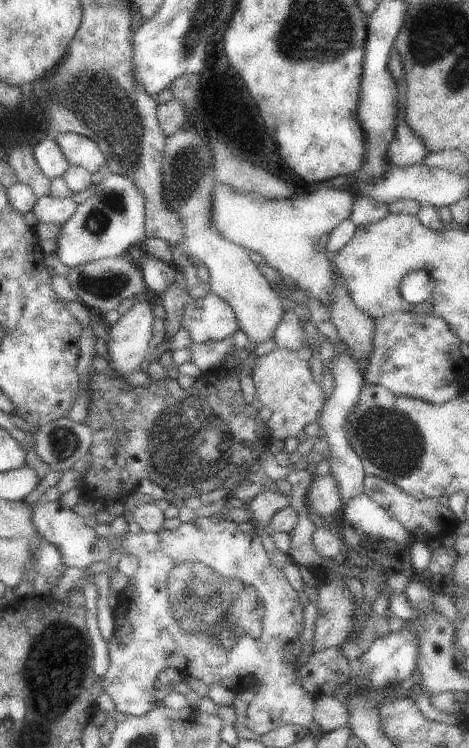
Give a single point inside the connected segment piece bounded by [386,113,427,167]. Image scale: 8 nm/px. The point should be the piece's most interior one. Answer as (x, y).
(407, 149)

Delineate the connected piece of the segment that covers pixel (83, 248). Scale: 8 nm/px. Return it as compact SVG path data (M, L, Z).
M112 171L108 173L102 182L95 188L92 194L85 202L79 204L76 213L66 223L62 224L61 236L58 240L57 255L62 264L72 268L93 261L106 259L109 257L118 257L128 255L130 248L136 244L143 245L146 237L146 198L138 190L138 186Z

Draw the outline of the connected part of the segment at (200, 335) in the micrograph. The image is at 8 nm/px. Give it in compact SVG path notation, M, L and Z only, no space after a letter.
M209 294L202 299L193 299L191 304L183 310L183 326L191 336L192 343L206 343L209 341L218 341L220 339L226 339L232 337L235 332L239 330L239 323L232 309L232 306L219 298L217 295Z

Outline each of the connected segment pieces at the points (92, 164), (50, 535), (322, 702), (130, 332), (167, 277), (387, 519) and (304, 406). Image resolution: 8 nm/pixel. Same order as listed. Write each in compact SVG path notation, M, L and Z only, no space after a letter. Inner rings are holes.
M58 133L55 137L68 164L85 168L92 174L107 163L106 155L102 154L101 148L89 137L74 133Z
M59 500L54 502L34 502L29 506L31 520L35 530L45 538L47 542L54 544L62 553L65 564L78 569L87 569L97 562L106 563L112 556L111 544L100 539L87 524L87 518L80 517L68 506L63 506Z
M318 695L315 698L315 724L328 732L346 727L349 722L349 709L346 701L340 701L329 695Z
M137 300L132 308L121 316L120 320L114 326L107 326L110 340L107 342L108 353L110 356L111 367L115 369L115 374L120 375L126 379L126 375L135 372L142 365L142 362L148 356L150 350L150 341L153 338L153 322L154 314L152 313L152 306L150 300Z
M148 254L138 268L142 272L149 294L156 292L160 296L171 286L177 276L177 270L172 264L157 260Z
M365 492L350 499L342 510L345 520L371 540L396 540L396 543L408 546L414 540L414 536L398 520L373 502Z
M321 332L316 336L314 344L306 343L297 349L276 347L270 354L257 358L255 372L251 375L256 385L258 400L272 410L272 417L268 421L271 439L285 441L286 438L299 437L308 424L318 422L325 404L322 392L322 382L316 382L310 369L310 359L314 350L320 349L325 340Z

